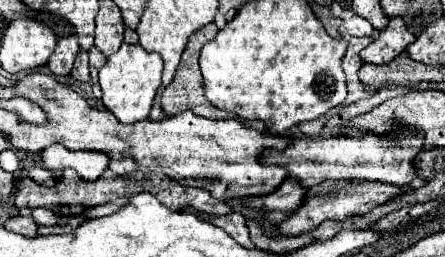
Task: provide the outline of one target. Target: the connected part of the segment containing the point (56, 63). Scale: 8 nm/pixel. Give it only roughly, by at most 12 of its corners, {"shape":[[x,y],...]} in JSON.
{"shape":[[77,35],[59,39],[47,67],[69,75],[79,53]]}

